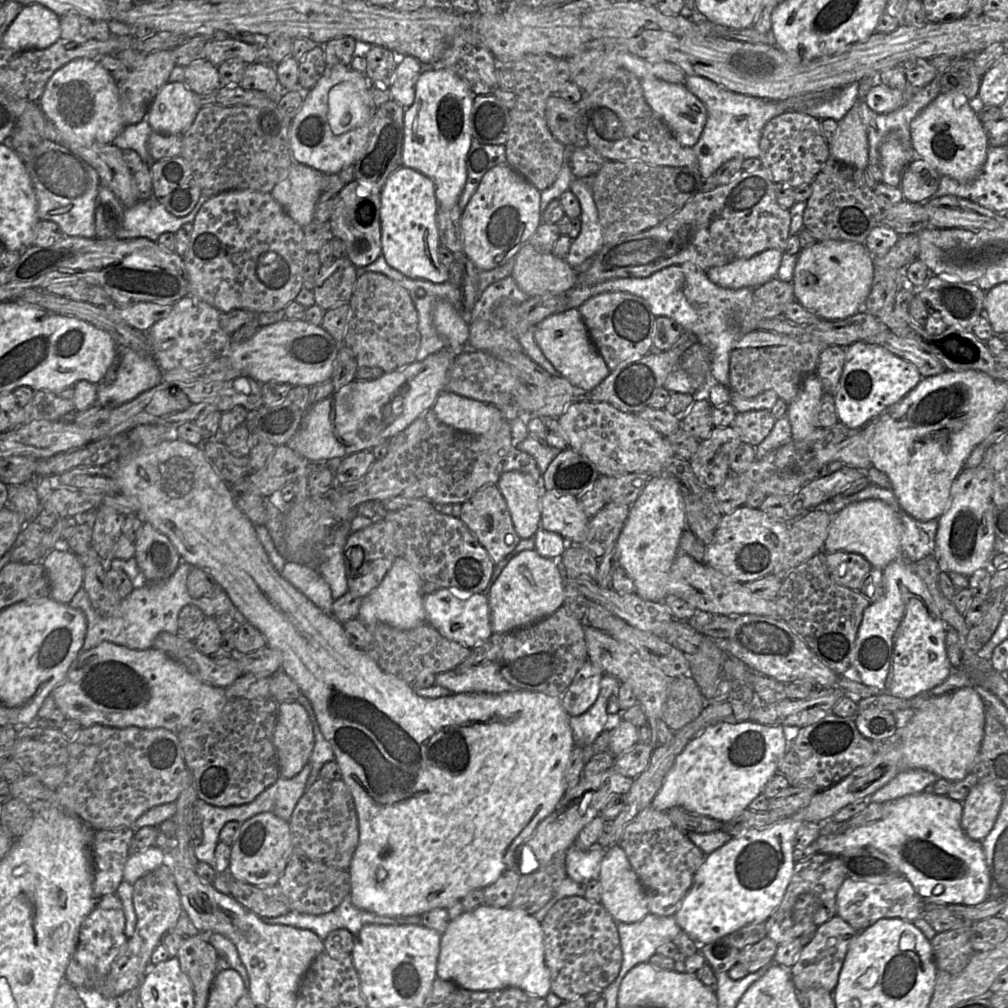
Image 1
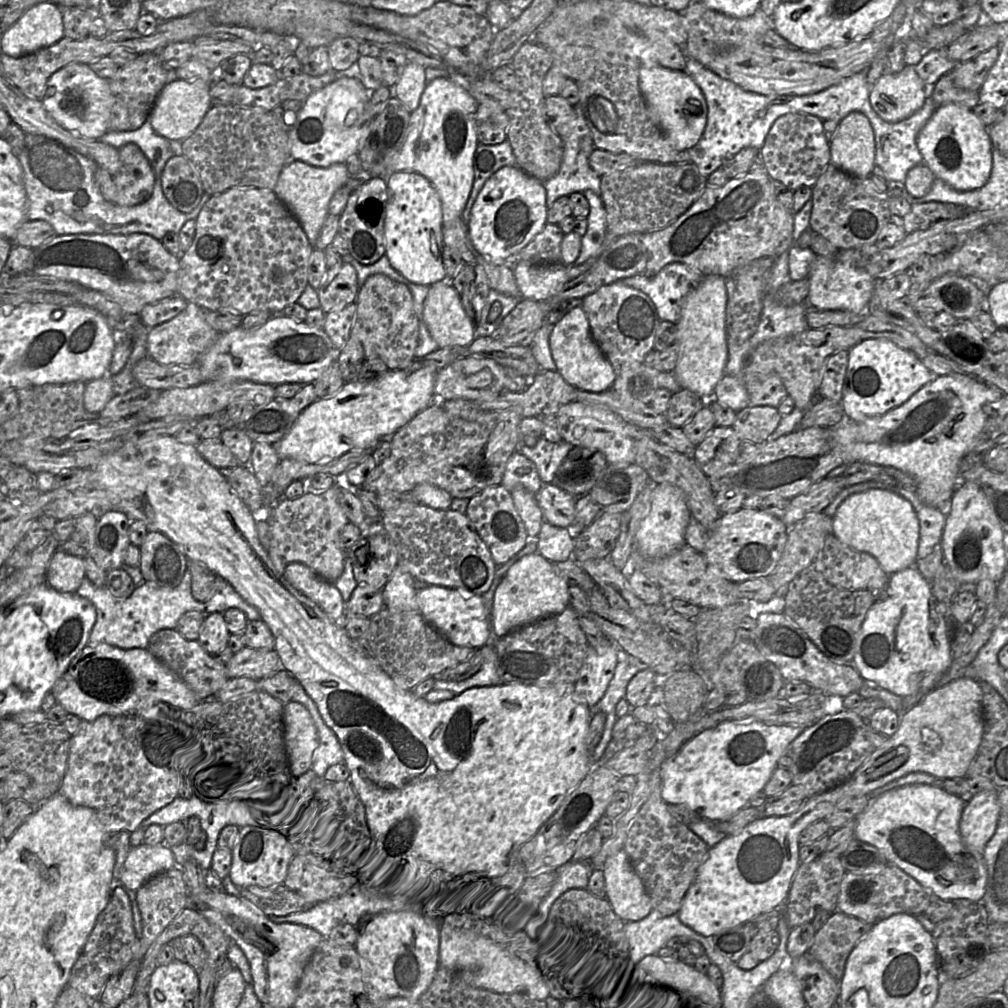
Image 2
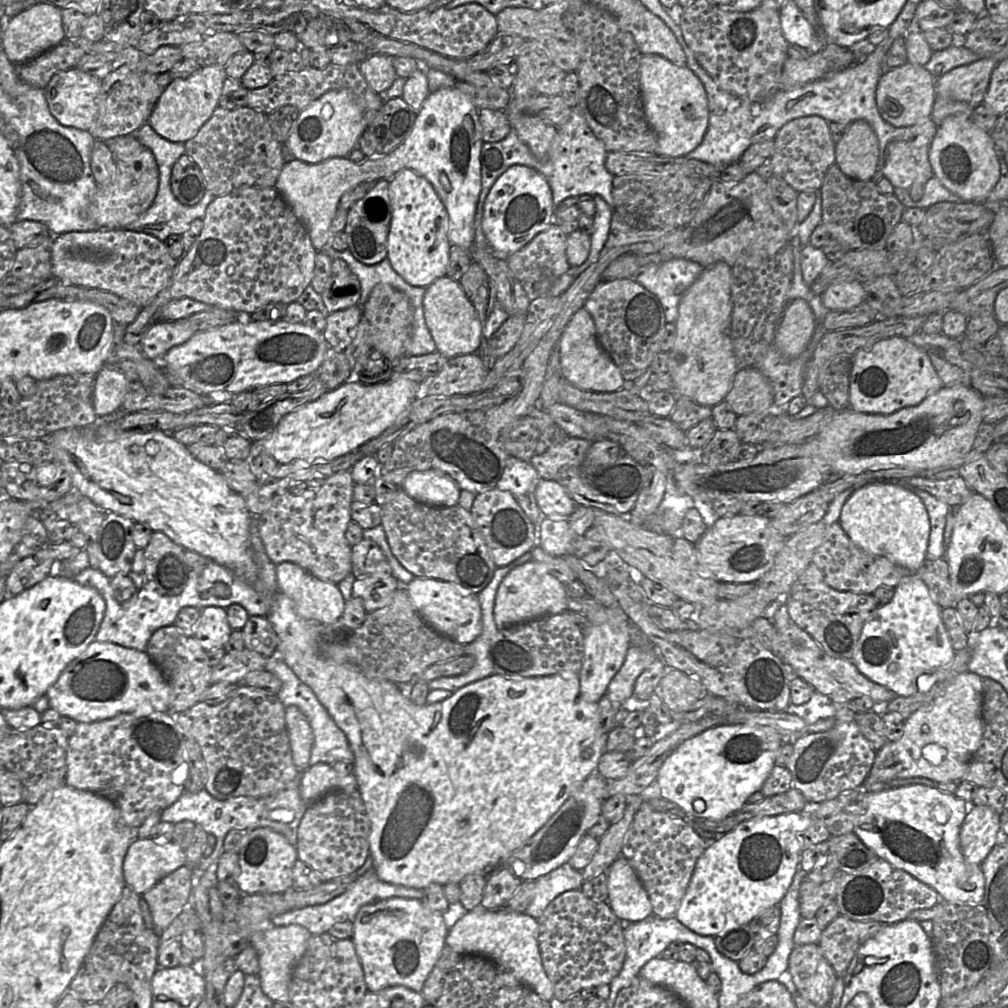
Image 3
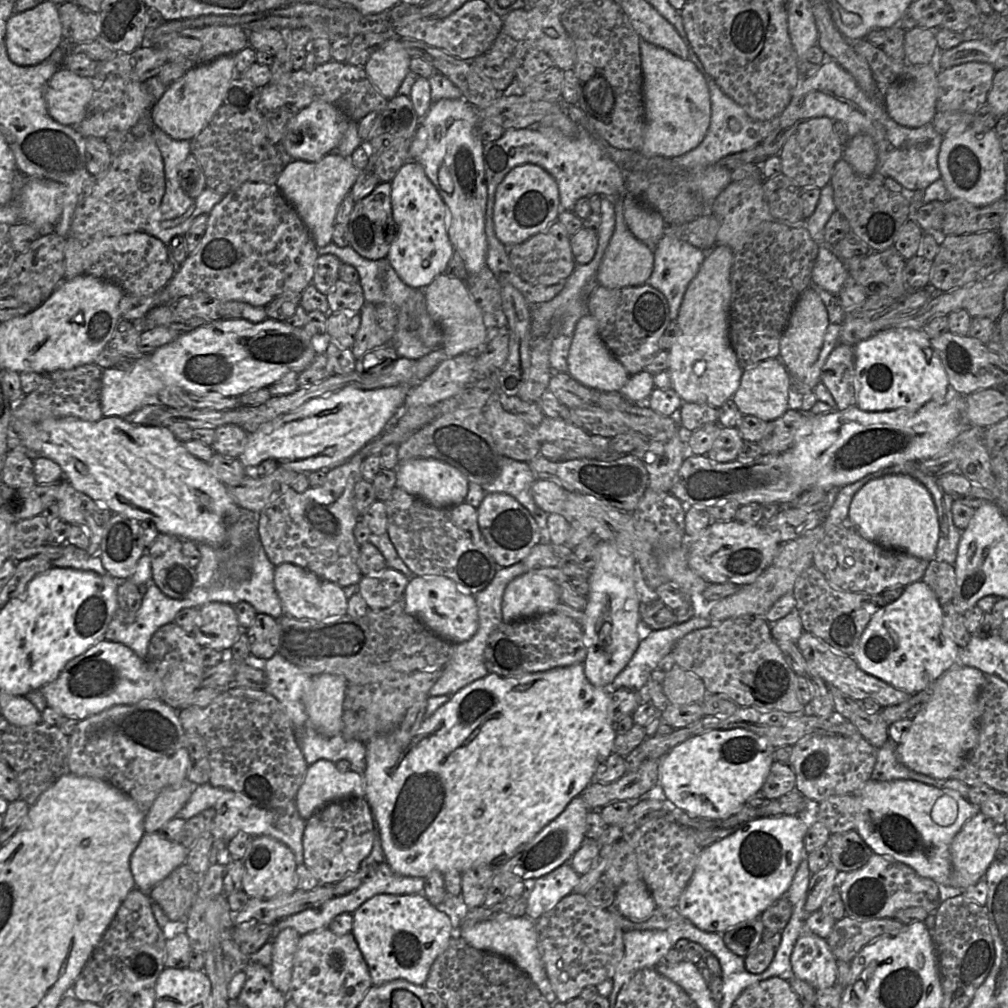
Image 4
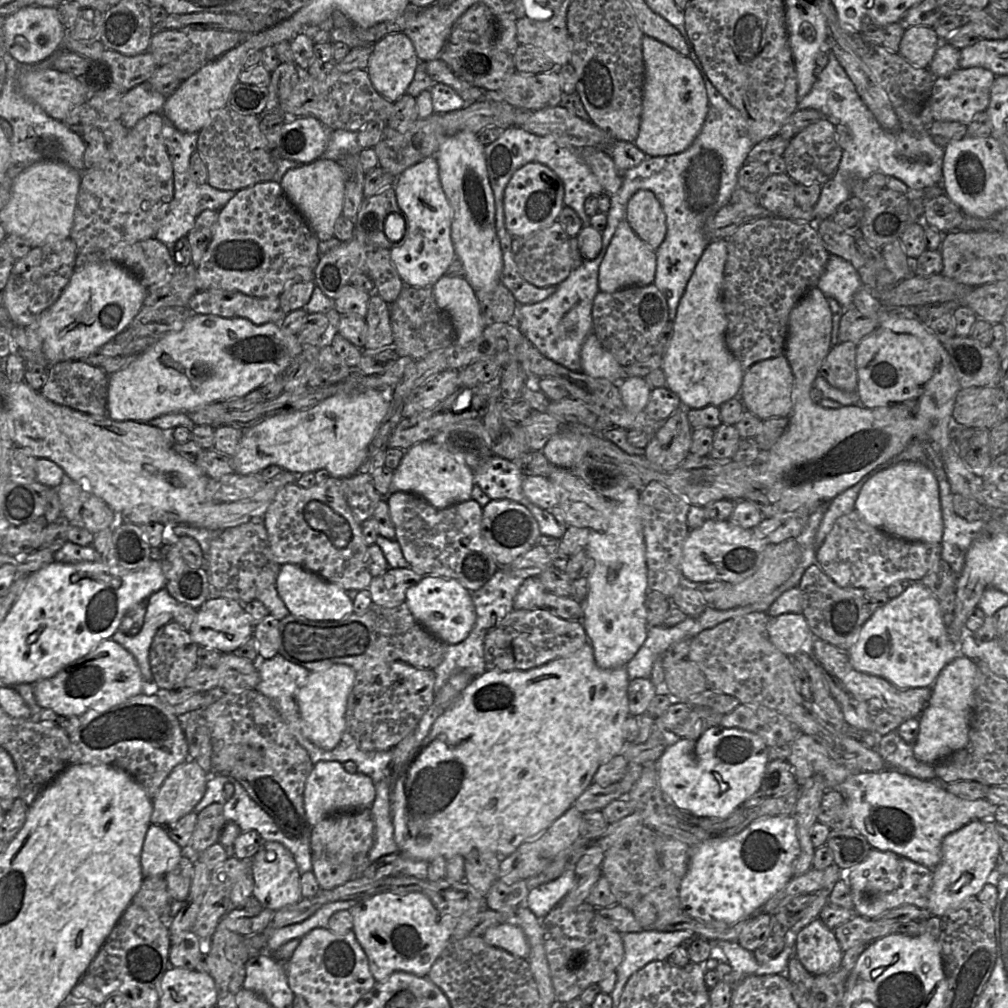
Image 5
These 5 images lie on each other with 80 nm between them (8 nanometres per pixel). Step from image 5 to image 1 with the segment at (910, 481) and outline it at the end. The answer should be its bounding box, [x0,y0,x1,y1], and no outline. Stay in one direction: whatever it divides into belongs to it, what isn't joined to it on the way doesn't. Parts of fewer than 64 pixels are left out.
[824,499,903,570]

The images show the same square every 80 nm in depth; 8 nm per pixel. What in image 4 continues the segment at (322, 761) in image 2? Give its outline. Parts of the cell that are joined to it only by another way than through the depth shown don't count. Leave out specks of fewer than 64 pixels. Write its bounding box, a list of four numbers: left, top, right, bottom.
[294,721,366,773]

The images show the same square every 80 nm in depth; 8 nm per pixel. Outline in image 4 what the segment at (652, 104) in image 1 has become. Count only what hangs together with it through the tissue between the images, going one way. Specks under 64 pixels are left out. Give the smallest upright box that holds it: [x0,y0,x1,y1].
[640,38,711,158]

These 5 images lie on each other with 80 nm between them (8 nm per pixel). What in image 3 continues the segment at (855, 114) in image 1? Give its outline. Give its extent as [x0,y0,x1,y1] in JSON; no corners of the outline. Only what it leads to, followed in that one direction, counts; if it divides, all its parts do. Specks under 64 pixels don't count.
[835,120,879,181]

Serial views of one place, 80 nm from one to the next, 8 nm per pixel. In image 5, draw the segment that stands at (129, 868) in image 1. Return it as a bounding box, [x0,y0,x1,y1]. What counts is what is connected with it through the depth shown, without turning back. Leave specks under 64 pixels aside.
[141,824,184,878]

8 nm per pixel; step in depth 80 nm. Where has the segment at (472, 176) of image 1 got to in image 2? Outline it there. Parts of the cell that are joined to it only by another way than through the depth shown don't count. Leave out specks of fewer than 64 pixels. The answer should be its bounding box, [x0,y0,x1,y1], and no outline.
[462,139,517,226]

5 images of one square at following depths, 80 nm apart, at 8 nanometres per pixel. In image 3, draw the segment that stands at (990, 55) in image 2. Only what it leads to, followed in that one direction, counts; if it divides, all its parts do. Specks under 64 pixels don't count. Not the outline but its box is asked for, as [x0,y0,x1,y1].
[936,57,997,108]

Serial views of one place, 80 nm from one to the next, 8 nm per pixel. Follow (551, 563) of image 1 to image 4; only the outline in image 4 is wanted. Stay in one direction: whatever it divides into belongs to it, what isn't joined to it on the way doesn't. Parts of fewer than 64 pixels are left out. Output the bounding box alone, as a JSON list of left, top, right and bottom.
[502,571,560,623]

